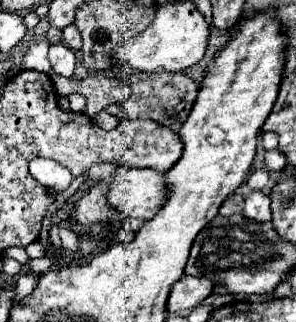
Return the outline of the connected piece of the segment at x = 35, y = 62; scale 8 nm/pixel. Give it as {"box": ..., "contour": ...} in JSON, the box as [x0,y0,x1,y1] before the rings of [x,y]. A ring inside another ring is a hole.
{"box":[22,43,52,75],"contour":[[[38,43],[38,45],[32,45],[28,55],[24,57],[22,61],[22,67],[24,69],[36,69],[40,73],[46,73],[46,75],[52,75],[52,69],[50,69],[50,63],[46,59],[46,51],[48,49],[48,43]],[[42,51],[42,53],[40,53]]]}

